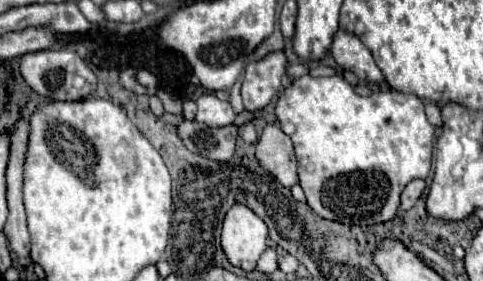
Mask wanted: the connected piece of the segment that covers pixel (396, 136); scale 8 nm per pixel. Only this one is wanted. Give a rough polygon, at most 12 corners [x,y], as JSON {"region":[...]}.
{"region":[[303,75],[275,115],[307,205],[389,221],[431,171],[423,101]]}

